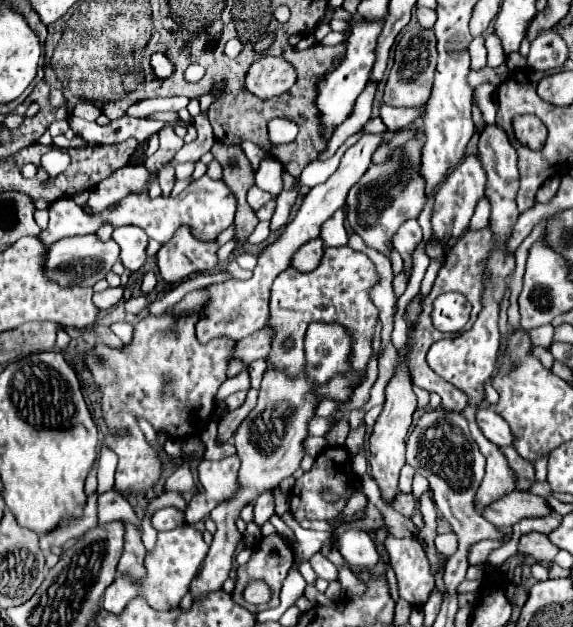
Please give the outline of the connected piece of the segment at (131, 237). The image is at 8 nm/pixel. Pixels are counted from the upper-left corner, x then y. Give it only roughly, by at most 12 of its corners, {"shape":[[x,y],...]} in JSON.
{"shape":[[116,227],[120,261],[138,271],[146,263],[148,237],[138,227]]}

